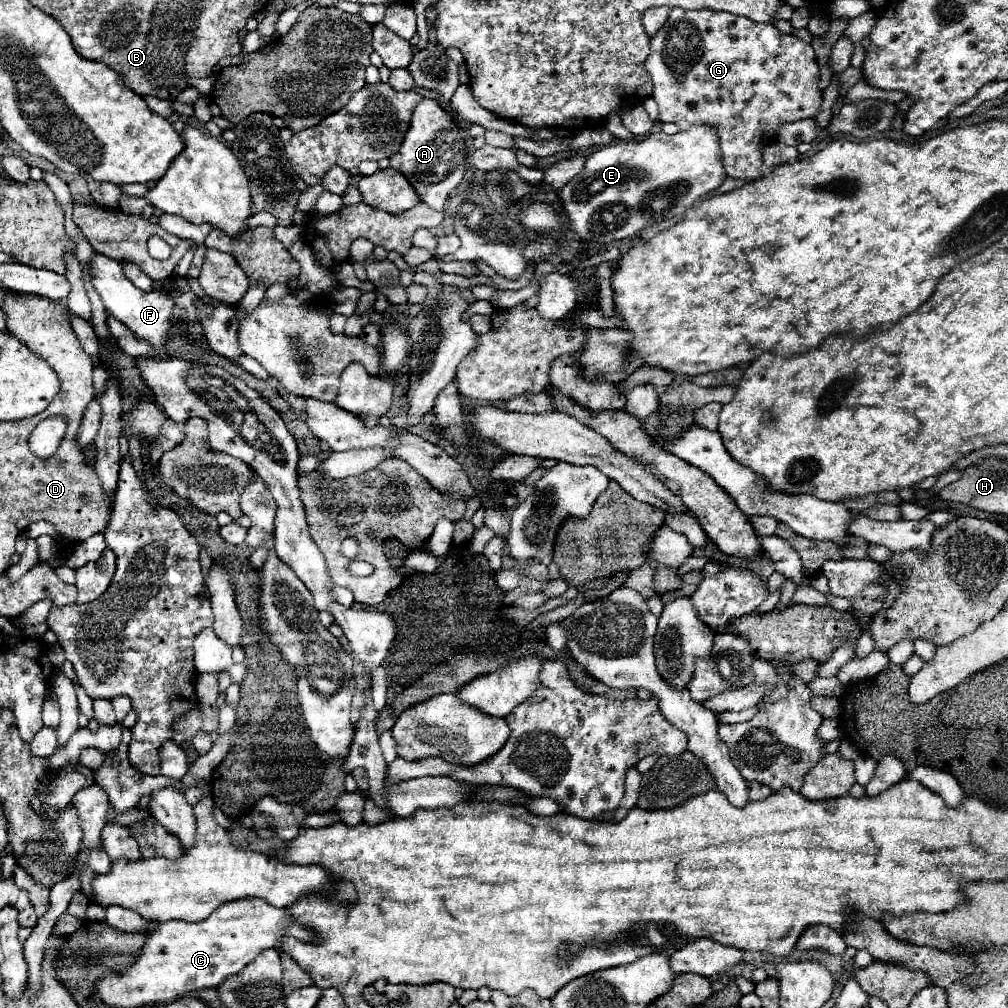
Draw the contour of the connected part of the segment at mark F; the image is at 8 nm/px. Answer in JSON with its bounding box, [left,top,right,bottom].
[90,253,174,355]

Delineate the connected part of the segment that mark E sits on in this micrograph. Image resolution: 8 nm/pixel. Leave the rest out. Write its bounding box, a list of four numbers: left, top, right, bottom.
[560,125,726,245]

